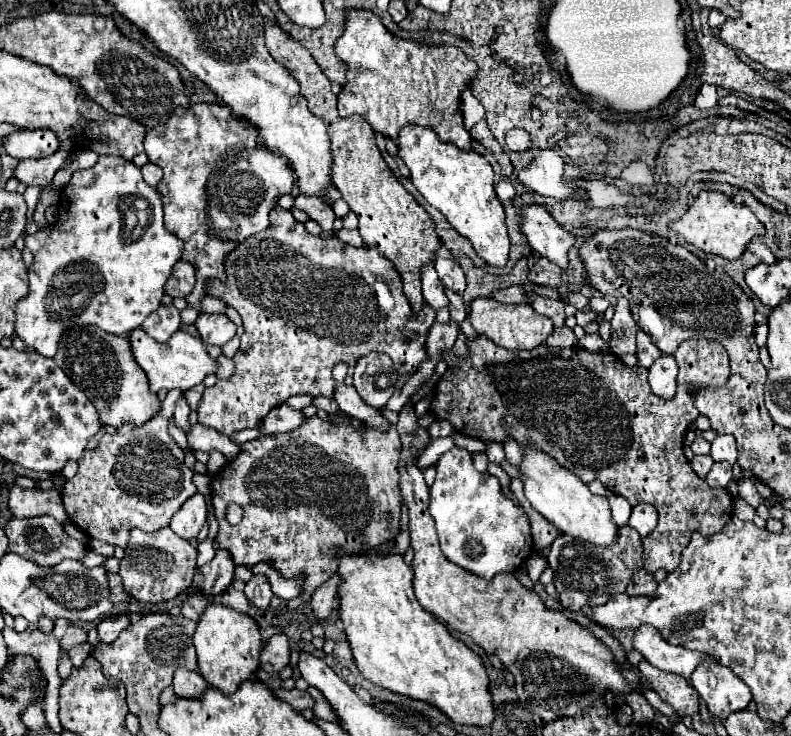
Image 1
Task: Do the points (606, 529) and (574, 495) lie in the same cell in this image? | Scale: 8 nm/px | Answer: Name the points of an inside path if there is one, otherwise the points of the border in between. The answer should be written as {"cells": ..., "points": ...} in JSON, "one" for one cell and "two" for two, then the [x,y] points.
{"cells":"one","points":[[601,529]]}

